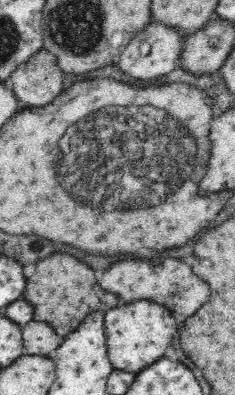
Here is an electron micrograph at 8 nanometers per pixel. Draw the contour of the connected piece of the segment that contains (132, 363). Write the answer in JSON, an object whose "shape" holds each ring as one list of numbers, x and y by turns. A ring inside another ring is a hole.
{"shape":[[140,299,124,307,106,311,104,331,106,331,106,341,108,341,107,353,114,369,138,373,146,369,148,365,156,363,160,357,164,357,166,347,172,343,172,337,178,331,178,323,172,317,172,313,161,303,150,299,144,299,144,301]]}

